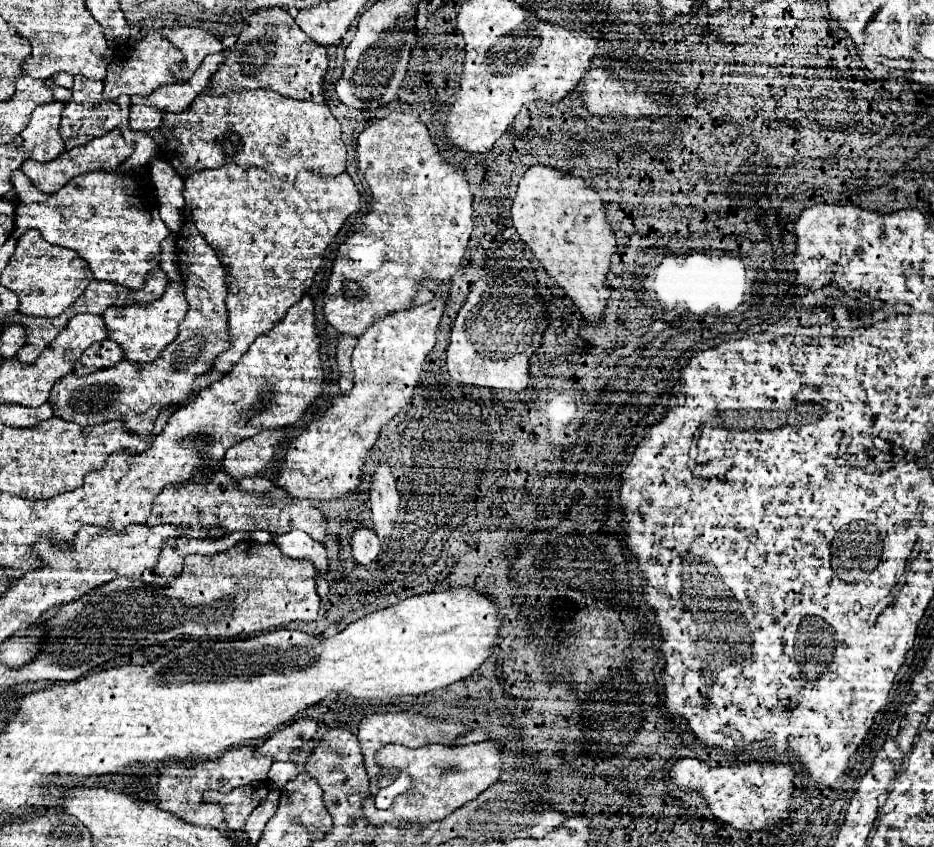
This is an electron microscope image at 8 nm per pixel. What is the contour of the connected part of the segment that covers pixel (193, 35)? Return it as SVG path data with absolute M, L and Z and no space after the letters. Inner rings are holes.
M164 28L162 30L164 36L184 54L184 62L176 68L172 68L172 72L176 72L176 78L180 82L188 80L196 68L200 66L200 62L204 60L204 56L220 52L224 46L218 38L214 38L210 32L200 30L200 28Z

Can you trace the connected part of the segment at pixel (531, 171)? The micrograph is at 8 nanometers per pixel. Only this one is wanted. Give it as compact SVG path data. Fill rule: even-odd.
M536 164L528 168L518 184L518 192L512 204L512 224L520 224L520 238L532 248L544 270L558 282L560 288L566 290L566 294L580 308L582 316L588 316L588 322L596 324L604 312L606 298L610 296L606 286L606 272L610 268L610 256L616 252L616 238L610 224L606 222L600 196L590 186L586 186L584 180Z

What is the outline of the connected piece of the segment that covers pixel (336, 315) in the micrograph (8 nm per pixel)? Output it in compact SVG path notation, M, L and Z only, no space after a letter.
M392 112L368 124L358 136L356 158L372 192L372 210L364 216L360 230L336 252L324 298L324 316L338 332L358 338L384 316L432 300L434 292L424 288L424 280L436 280L438 284L452 280L472 234L472 194L466 178L442 160L428 128L412 114Z

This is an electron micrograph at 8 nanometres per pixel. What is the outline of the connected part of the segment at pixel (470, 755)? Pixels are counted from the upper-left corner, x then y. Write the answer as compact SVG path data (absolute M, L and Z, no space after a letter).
M480 742L466 746L444 746L444 744L426 744L422 748L406 748L400 744L384 744L376 752L376 764L382 772L406 772L412 778L410 790L400 794L388 810L378 810L374 806L374 798L366 796L362 800L364 820L376 828L384 824L392 824L396 828L406 826L428 826L438 822L474 800L488 786L498 782L502 770L500 744L496 742Z

